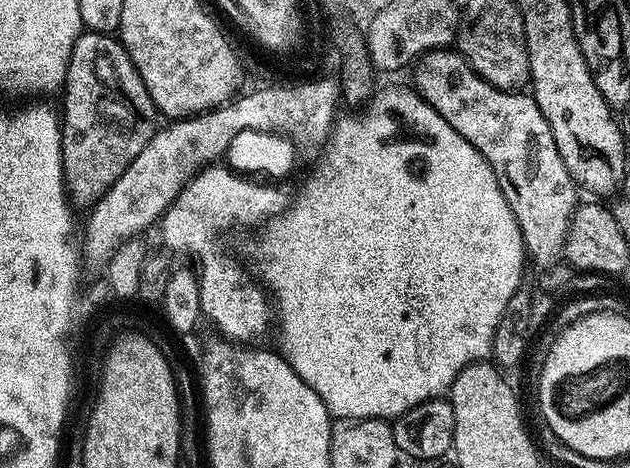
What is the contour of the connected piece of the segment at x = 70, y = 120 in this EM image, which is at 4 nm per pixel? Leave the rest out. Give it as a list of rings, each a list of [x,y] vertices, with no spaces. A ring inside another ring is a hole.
[[[86,30],[78,37],[72,46],[61,96],[65,195],[74,208],[90,210],[154,136],[156,109],[125,48],[113,35],[104,32]],[[102,116],[126,116],[126,129],[110,120],[102,120]]]

